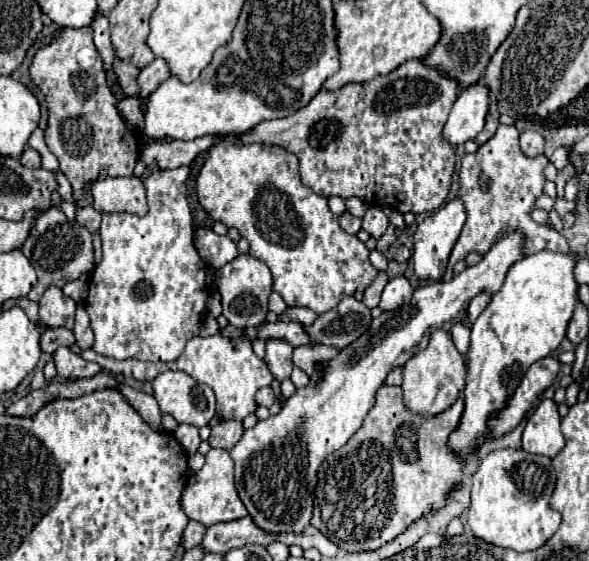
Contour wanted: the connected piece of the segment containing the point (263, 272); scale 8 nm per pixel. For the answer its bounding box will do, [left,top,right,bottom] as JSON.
[219,255,271,327]

